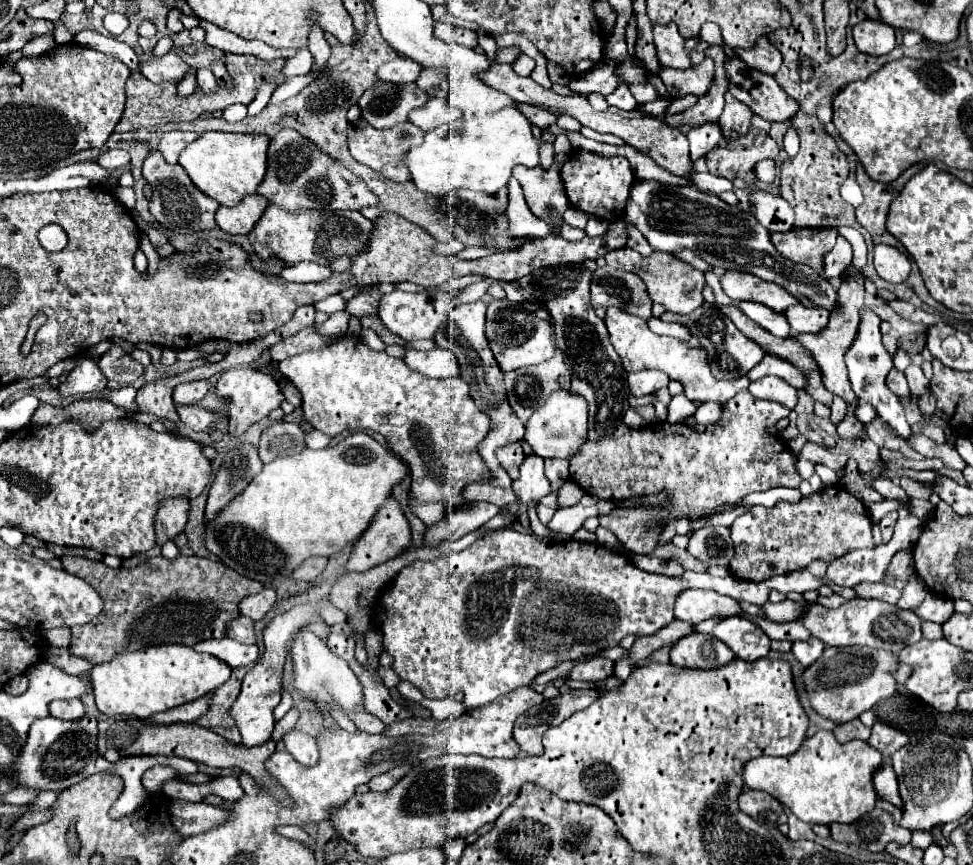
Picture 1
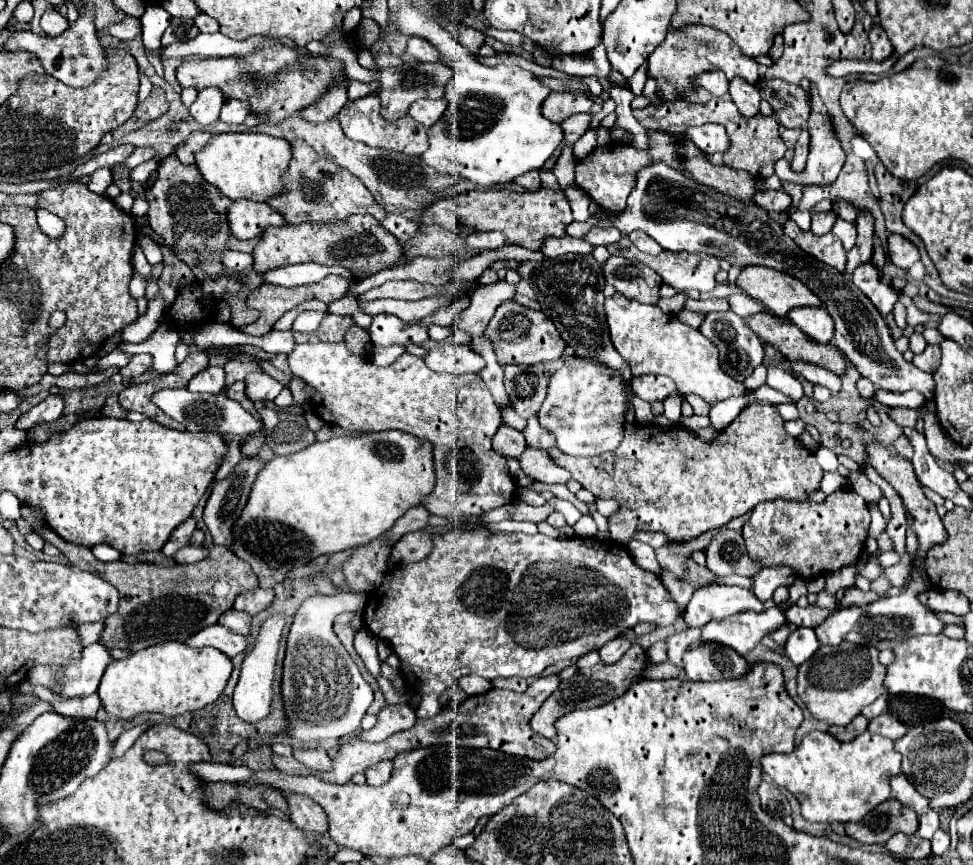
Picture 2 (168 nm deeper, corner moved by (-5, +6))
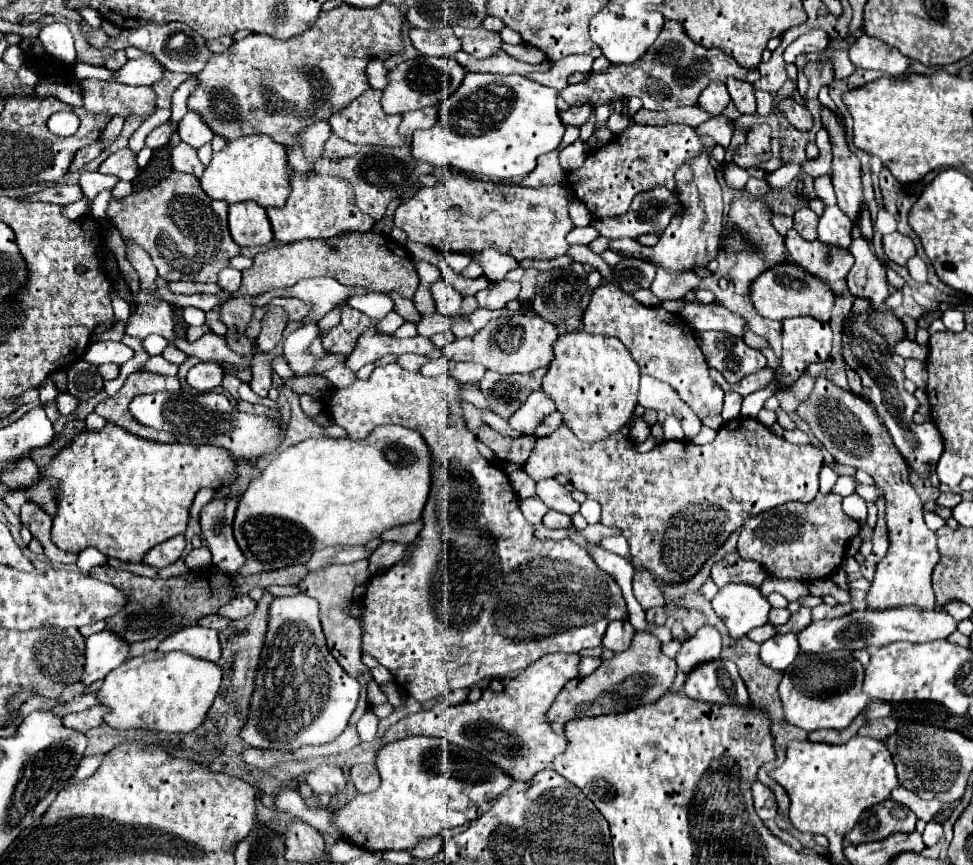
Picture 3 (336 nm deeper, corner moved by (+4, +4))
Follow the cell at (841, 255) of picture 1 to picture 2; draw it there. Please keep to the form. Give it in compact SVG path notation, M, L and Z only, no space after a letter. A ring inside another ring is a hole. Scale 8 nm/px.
M842 218L836 220L836 224L832 228L832 234L836 234L842 240L844 250L850 250L856 244L856 226L846 222L846 220L842 220Z

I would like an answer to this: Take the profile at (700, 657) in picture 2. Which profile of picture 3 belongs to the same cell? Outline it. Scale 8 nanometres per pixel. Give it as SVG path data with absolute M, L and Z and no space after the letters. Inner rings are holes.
M729 660L729 672L719 674L715 662L705 662L699 670L693 670L685 682L685 694L693 700L707 704L739 704L747 706L747 688L737 672L737 666Z

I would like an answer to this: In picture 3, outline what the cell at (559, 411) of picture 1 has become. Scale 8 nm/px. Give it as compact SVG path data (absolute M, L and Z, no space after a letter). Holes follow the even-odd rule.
M565 330L559 332L553 352L555 358L543 378L543 390L551 394L575 436L583 442L599 442L619 432L633 416L639 388L639 370L625 344L615 336Z

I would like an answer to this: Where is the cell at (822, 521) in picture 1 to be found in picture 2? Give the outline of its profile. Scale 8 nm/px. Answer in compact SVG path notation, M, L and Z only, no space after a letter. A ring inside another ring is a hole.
M840 488L834 494L830 494L824 502L800 502L800 500L768 500L760 502L752 512L750 518L742 526L742 536L746 542L748 556L758 562L762 568L768 566L790 566L796 570L796 574L804 580L818 578L822 574L830 574L834 570L840 570L860 556L864 552L864 542L870 528L870 512L862 496L858 496L852 488Z

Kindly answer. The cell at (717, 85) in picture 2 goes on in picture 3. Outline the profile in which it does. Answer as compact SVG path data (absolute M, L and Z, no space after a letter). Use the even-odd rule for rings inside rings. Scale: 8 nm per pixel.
M713 82L699 96L699 108L705 110L705 112L709 112L709 114L713 114L713 116L723 114L723 110L727 108L729 102L731 102L731 98L729 98L727 86L723 82Z

